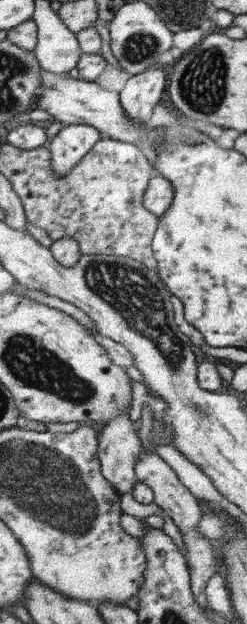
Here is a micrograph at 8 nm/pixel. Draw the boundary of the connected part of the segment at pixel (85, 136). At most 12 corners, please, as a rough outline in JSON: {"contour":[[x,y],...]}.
{"contour":[[66,124],[49,144],[64,178],[100,143],[89,124]]}

